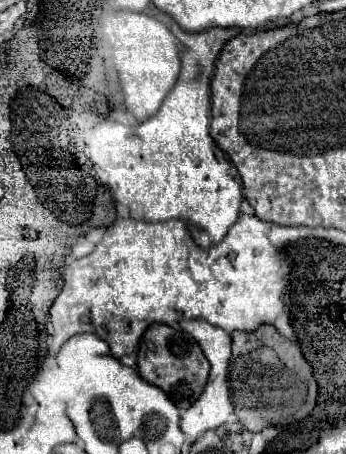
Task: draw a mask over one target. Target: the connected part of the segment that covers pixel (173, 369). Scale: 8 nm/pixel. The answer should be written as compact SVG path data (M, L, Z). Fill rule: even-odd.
M156 322L144 332L138 350L138 372L146 382L162 388L180 410L190 408L190 404L200 396L208 380L208 370L210 364L206 356L184 330L174 330L168 324Z

